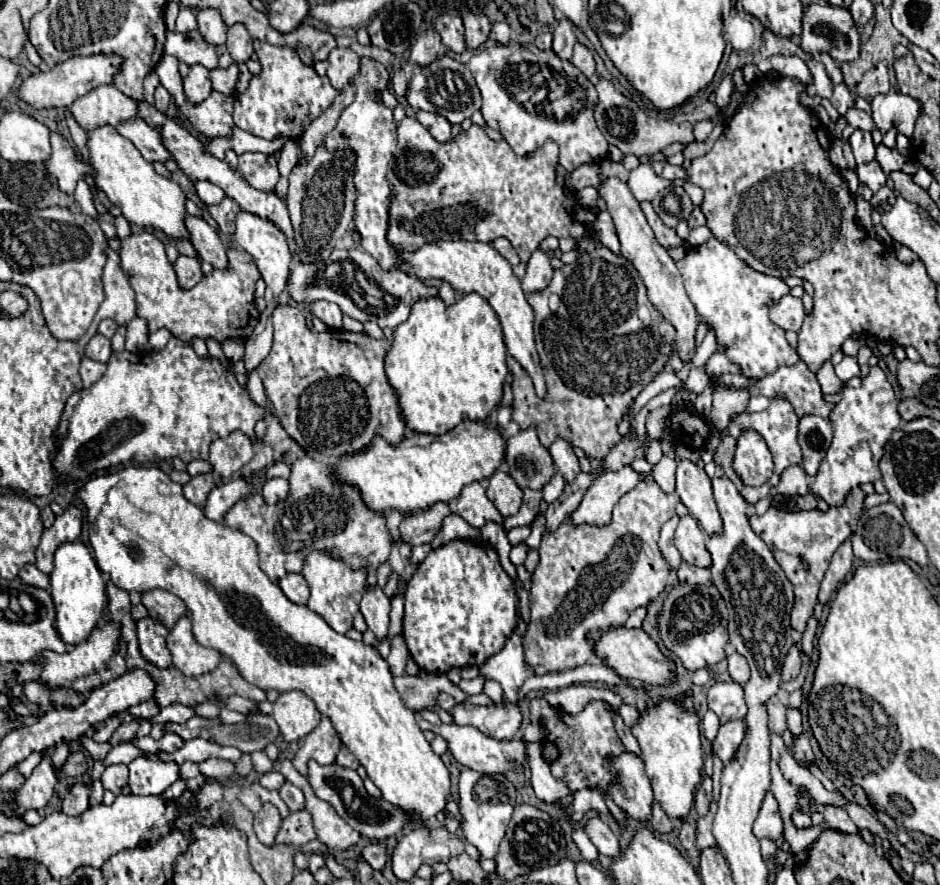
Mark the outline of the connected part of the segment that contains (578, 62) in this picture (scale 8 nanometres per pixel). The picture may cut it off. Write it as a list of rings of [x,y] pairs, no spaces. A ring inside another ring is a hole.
[[[581,43],[575,45],[573,61],[571,61],[571,63],[573,63],[587,79],[593,79],[593,77],[595,77],[595,59],[593,59],[591,51],[589,51],[585,45],[581,45]]]

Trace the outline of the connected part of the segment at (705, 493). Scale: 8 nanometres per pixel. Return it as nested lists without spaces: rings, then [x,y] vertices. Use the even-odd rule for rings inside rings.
[[[679,461],[677,465],[677,495],[693,517],[701,523],[709,535],[721,533],[723,521],[717,513],[717,505],[711,493],[711,479],[703,469],[691,461]]]

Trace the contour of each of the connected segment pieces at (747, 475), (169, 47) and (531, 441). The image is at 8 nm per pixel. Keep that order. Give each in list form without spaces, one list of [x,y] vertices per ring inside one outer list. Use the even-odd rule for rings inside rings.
[[[745,431],[739,437],[733,467],[743,483],[749,486],[761,486],[770,479],[773,474],[773,459],[759,433]]]
[[[189,31],[189,33],[167,33],[165,41],[165,53],[175,55],[179,61],[187,65],[203,65],[205,69],[213,71],[219,67],[219,57],[217,51],[211,43],[207,43],[199,31]]]
[[[535,429],[519,431],[507,439],[505,461],[511,467],[511,477],[521,489],[541,489],[551,481],[555,473],[551,455],[539,443]]]

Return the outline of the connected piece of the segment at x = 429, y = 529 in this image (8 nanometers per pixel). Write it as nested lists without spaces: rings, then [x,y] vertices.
[[[433,505],[433,509],[425,509],[425,513],[405,517],[399,525],[399,541],[409,545],[431,543],[445,515],[449,515],[449,505]]]

